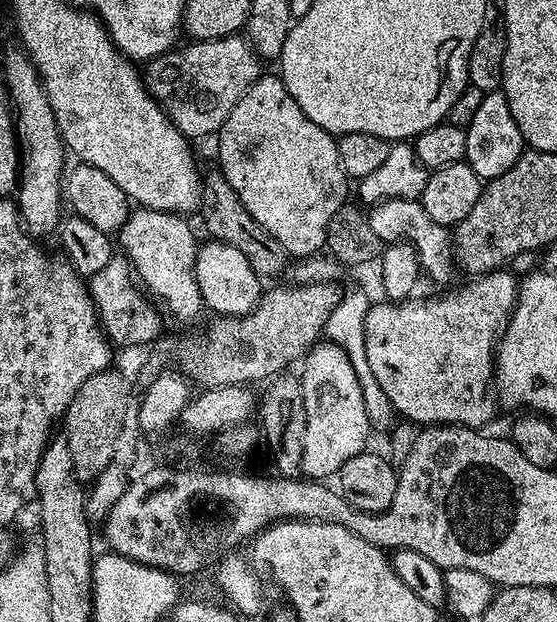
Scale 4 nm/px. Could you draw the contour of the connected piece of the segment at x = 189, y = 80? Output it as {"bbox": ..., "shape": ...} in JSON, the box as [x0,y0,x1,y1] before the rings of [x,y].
{"bbox":[143,35,263,140],"shape":[[[242,35],[224,36],[223,39],[199,40],[189,45],[169,49],[146,63],[143,79],[148,92],[156,98],[169,120],[191,140],[219,132],[235,103],[246,93],[263,72],[263,64],[252,43]]]}

